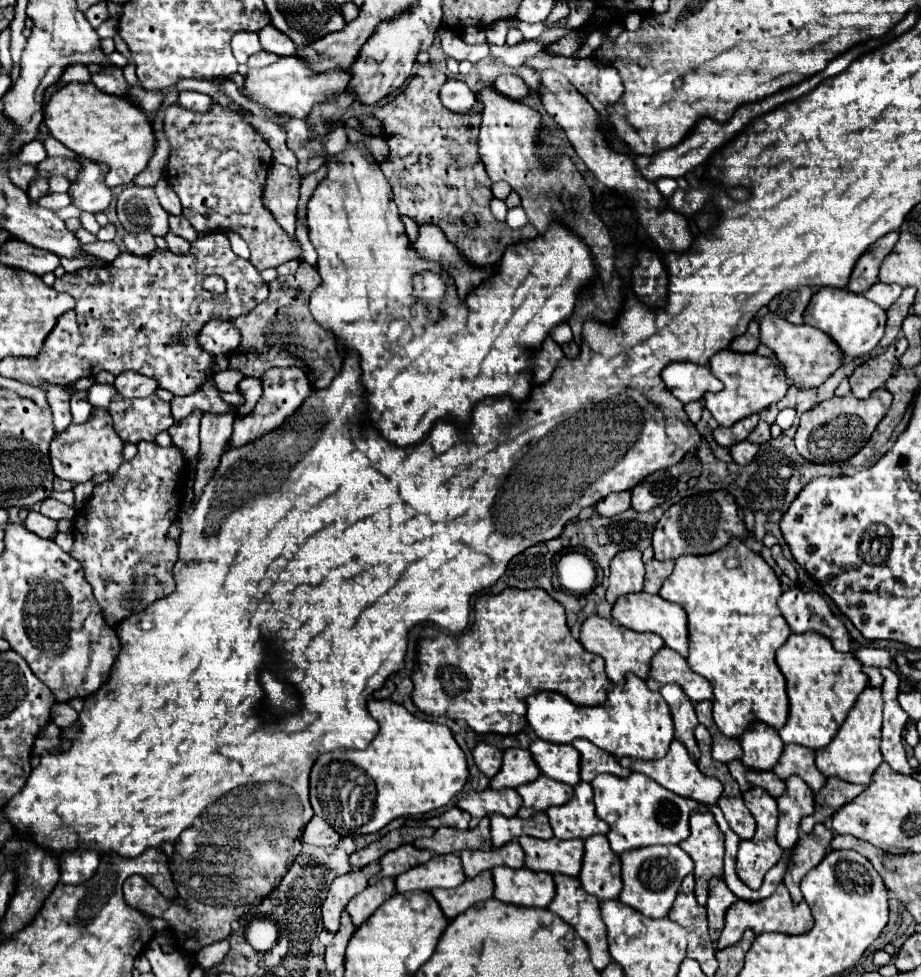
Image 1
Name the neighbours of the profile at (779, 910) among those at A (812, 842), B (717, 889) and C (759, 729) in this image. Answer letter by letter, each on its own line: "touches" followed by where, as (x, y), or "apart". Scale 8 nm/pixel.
A: touches (790, 895)
B: touches (724, 921)
C: apart

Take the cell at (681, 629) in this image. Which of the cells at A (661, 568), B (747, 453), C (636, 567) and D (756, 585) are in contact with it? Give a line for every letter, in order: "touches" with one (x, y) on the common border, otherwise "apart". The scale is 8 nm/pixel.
A: touches (650, 593)
B: apart
C: touches (626, 594)
D: touches (685, 614)

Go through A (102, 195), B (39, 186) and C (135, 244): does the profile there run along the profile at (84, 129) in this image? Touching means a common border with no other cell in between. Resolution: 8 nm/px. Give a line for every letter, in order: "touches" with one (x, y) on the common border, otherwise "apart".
A: touches (104, 165)
B: apart
C: apart

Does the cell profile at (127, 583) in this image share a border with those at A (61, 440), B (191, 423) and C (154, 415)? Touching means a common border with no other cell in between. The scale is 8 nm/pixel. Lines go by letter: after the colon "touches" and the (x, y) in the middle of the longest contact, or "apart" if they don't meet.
A: touches (117, 469)
B: touches (181, 454)
C: touches (146, 440)

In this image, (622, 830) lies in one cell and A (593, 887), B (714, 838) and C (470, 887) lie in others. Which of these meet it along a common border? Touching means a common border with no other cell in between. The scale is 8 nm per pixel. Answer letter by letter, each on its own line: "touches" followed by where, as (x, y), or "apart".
A: touches (610, 846)
B: touches (688, 828)
C: apart

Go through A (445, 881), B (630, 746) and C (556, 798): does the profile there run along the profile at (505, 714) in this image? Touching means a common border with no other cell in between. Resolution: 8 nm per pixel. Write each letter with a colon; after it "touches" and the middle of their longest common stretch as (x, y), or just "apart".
A: apart
B: touches (566, 697)
C: apart

